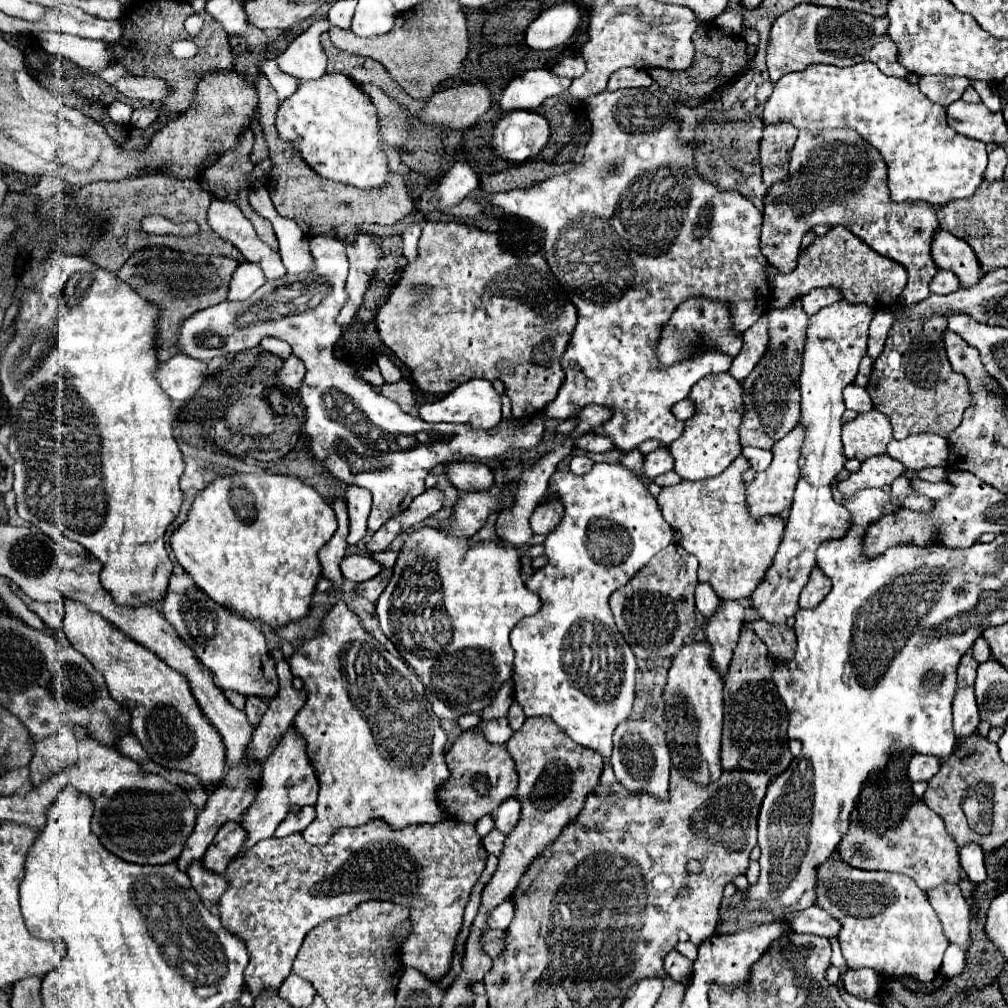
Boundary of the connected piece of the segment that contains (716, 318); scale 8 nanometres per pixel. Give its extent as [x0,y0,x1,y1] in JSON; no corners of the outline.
[658,297,742,367]

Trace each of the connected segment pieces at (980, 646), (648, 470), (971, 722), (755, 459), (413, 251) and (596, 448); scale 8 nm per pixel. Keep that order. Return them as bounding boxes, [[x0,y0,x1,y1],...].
[[972,635,992,663],[644,447,672,479],[952,687,980,739],[742,447,772,471],[402,225,420,263],[576,433,612,453]]

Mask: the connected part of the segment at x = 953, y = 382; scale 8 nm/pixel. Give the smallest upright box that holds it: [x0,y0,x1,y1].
[866,305,970,439]

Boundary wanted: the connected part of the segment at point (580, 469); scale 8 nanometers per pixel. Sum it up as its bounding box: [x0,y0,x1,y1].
[570,455,594,475]

